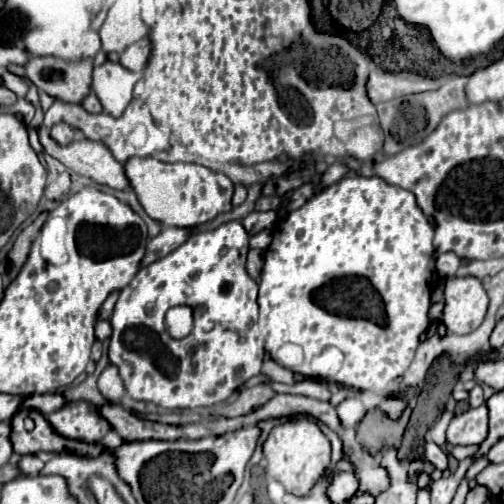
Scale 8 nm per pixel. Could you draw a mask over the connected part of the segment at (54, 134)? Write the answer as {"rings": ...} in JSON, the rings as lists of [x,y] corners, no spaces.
{"rings":[[[58,123],[58,125],[54,125],[52,129],[50,129],[50,137],[56,141],[56,143],[60,143],[60,145],[68,145],[72,139],[74,139],[74,129],[72,127],[68,127],[66,123]]]}

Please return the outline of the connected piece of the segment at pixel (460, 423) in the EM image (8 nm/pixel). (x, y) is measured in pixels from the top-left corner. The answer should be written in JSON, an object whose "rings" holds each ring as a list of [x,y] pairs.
{"rings":[[[480,405],[456,415],[448,425],[448,443],[452,445],[480,445],[488,435],[488,409]]]}

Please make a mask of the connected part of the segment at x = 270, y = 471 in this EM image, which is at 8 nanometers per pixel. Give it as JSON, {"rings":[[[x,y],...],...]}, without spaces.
{"rings":[[[292,417],[272,427],[262,445],[262,453],[268,463],[266,477],[280,481],[294,495],[306,495],[330,465],[330,441],[310,417]]]}

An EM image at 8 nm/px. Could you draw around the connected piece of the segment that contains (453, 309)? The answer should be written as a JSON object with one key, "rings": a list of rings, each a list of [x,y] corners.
{"rings":[[[448,277],[444,285],[442,323],[448,331],[464,335],[474,331],[486,315],[488,295],[476,277]]]}

